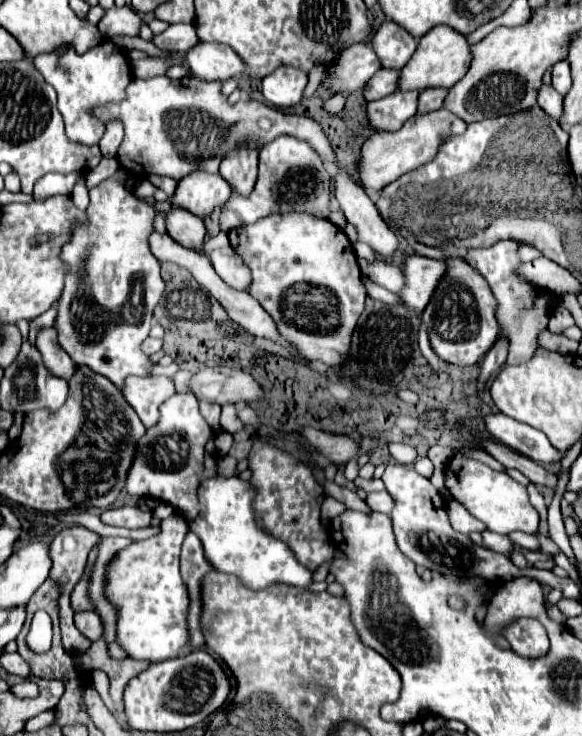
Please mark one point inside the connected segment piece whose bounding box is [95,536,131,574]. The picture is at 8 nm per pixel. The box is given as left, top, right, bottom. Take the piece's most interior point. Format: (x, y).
(107, 545)

